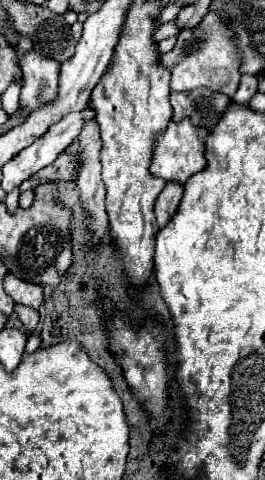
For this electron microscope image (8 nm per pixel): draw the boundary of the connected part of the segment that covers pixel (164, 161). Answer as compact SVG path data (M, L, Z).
M189 120L181 122L169 122L167 130L159 134L157 138L157 148L151 164L151 174L157 178L163 178L165 182L179 182L185 184L189 176L201 172L207 166L205 160L205 136L203 130L195 128Z

